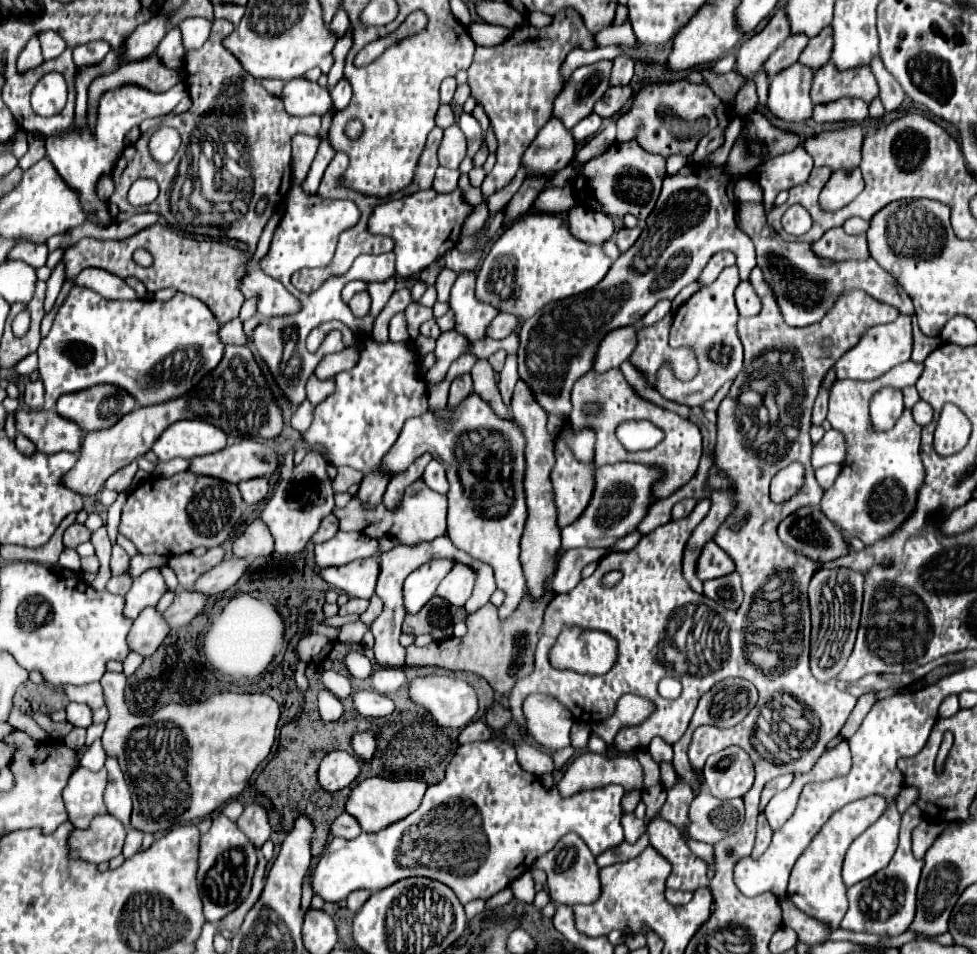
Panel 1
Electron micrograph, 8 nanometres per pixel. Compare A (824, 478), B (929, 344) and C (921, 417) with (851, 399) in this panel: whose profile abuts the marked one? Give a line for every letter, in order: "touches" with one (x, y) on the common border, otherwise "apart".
A: touches (834, 479)
B: touches (915, 362)
C: touches (913, 419)

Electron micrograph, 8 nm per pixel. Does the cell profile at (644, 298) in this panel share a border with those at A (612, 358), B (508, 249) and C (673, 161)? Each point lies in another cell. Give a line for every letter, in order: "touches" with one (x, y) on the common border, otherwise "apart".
A: touches (601, 342)
B: touches (566, 297)
C: touches (677, 170)

